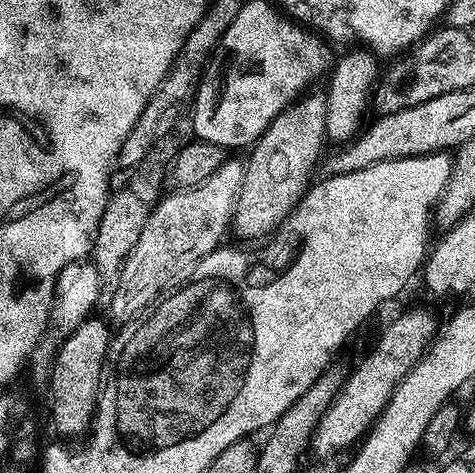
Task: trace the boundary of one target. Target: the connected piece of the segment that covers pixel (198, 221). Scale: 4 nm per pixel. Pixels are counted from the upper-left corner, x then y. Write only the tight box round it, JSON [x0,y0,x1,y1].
[109,160,245,323]

